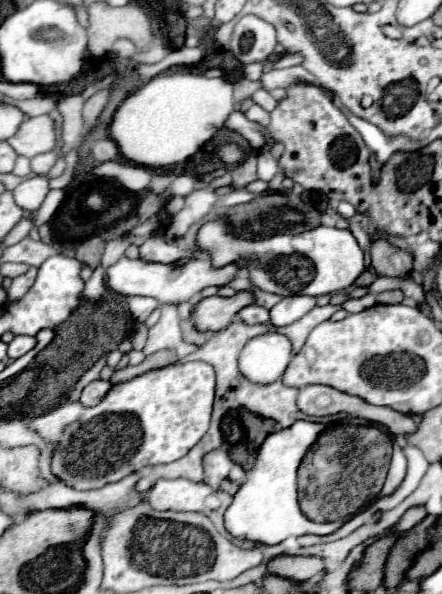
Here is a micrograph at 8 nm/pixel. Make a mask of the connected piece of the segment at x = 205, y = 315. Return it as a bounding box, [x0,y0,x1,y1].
[192,292,254,332]

